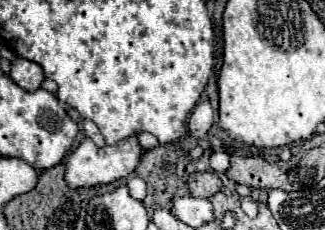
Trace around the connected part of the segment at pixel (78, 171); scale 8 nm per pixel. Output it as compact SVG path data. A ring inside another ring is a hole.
M126 137L114 147L96 147L92 139L82 139L80 145L70 153L66 161L66 183L70 187L92 187L92 185L102 185L102 183L112 183L122 177L128 177L136 165L140 163L142 157L142 147L138 143L138 137Z

